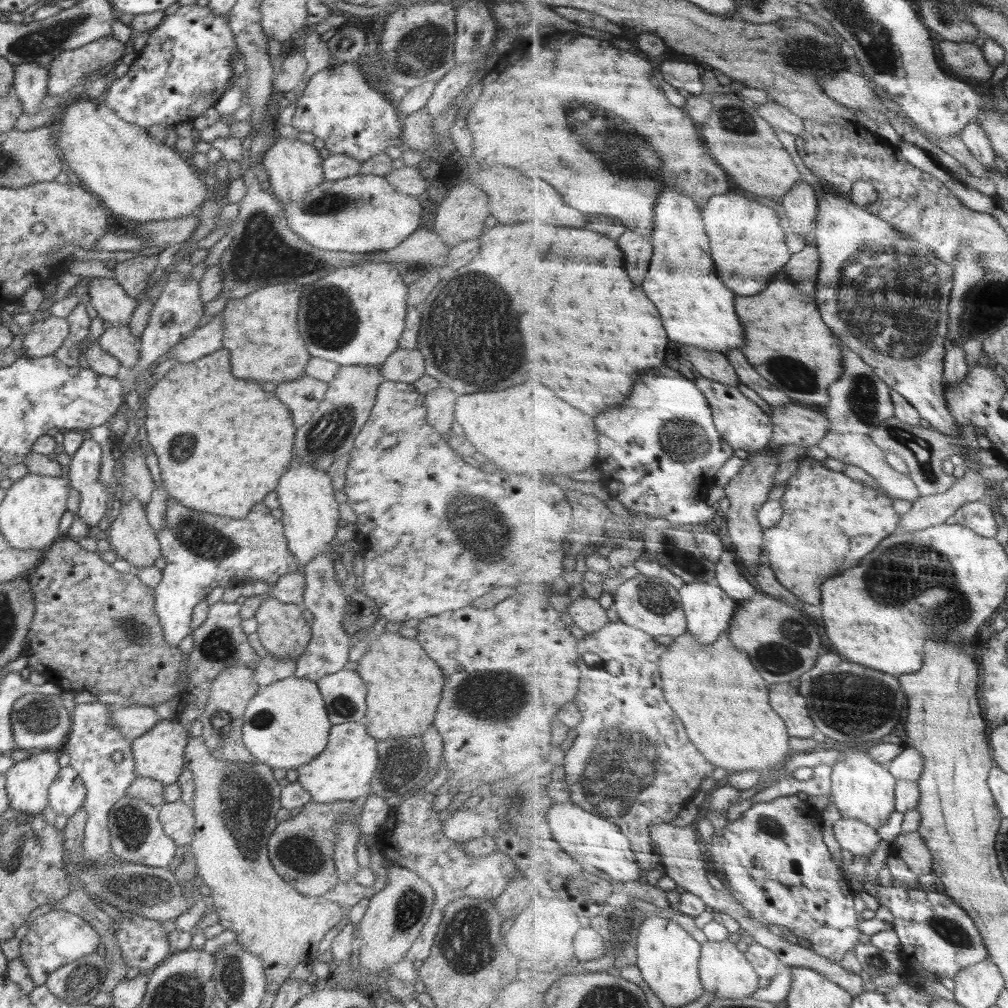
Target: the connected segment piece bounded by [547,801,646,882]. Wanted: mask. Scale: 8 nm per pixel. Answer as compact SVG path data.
M574 801L555 803L547 814L549 824L553 828L555 839L562 848L582 863L588 872L600 875L602 878L613 881L636 881L646 875L638 853L633 849L631 838L624 834L621 826L600 818L578 806Z

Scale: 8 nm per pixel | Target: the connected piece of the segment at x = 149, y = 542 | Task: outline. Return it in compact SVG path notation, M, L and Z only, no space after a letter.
M137 498L122 504L106 537L116 556L135 566L134 570L154 565L156 558L161 556L155 530L147 521L145 507Z

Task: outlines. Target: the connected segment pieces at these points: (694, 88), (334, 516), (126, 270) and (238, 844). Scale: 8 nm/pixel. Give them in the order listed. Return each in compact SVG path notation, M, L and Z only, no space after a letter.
M664 61L661 64L663 78L676 89L685 89L690 94L699 95L706 90L703 81L704 70L700 64L685 61Z
M294 461L292 470L286 470L276 486L277 499L282 509L287 548L296 556L299 564L305 564L318 553L335 552L335 534L340 522L339 503L334 498L331 478L327 471L315 469L307 462Z
M138 255L116 264L113 280L128 296L137 298L145 292L150 276L158 264L159 255Z
M202 735L187 741L184 752L184 769L194 775L194 797L190 802L195 812L194 838L188 847L194 854L197 874L212 892L215 911L219 923L228 930L238 933L236 942L250 954L255 954L263 962L266 982L282 984L292 968L300 962L311 960L319 954L318 945L324 935L336 926L347 909L325 897L310 897L300 894L290 886L272 866L267 855L267 842L278 824L276 815L281 807L281 788L274 779L273 769L262 762L244 764L227 761L218 763L212 758Z

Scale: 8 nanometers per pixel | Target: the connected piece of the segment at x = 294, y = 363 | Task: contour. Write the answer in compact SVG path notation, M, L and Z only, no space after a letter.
M296 283L266 286L242 298L228 299L223 316L222 344L230 350L232 374L258 382L290 382L302 378L311 354L298 334L296 314L302 286Z

